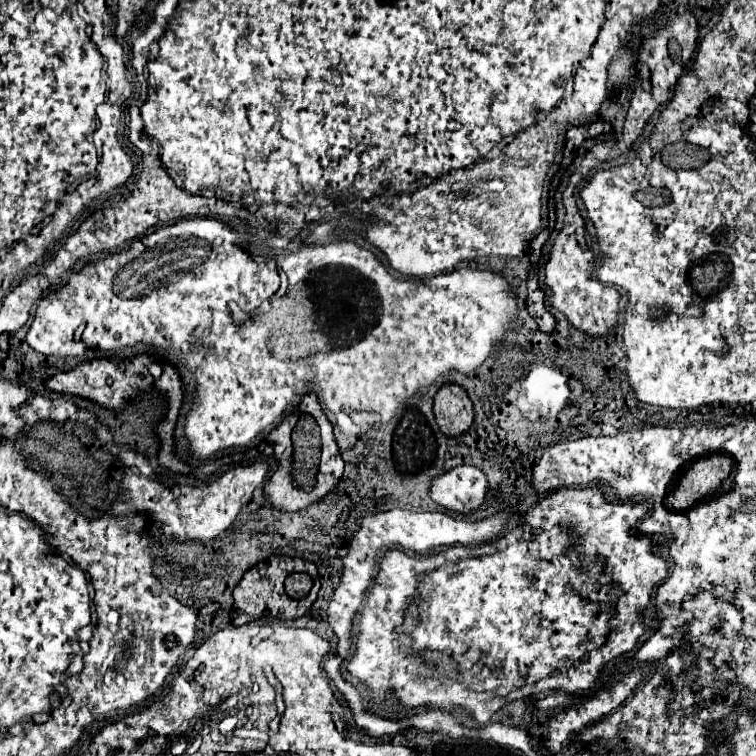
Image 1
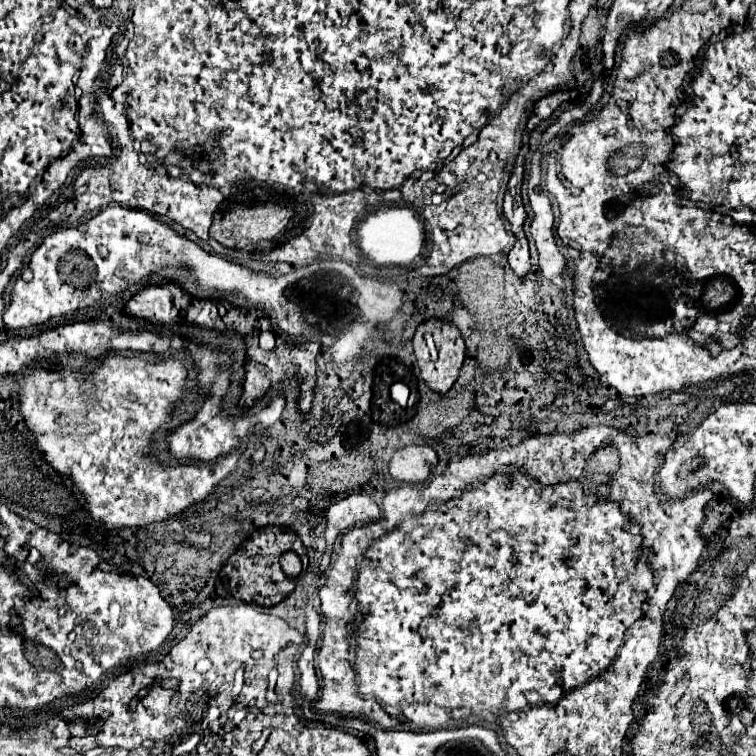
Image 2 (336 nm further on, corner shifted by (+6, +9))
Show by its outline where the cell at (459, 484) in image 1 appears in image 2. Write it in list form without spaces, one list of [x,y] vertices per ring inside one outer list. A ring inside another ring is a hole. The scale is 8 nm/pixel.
[[[405,446],[403,450],[395,452],[389,472],[397,480],[421,484],[427,480],[427,468],[435,468],[437,462],[439,458],[429,446]]]

